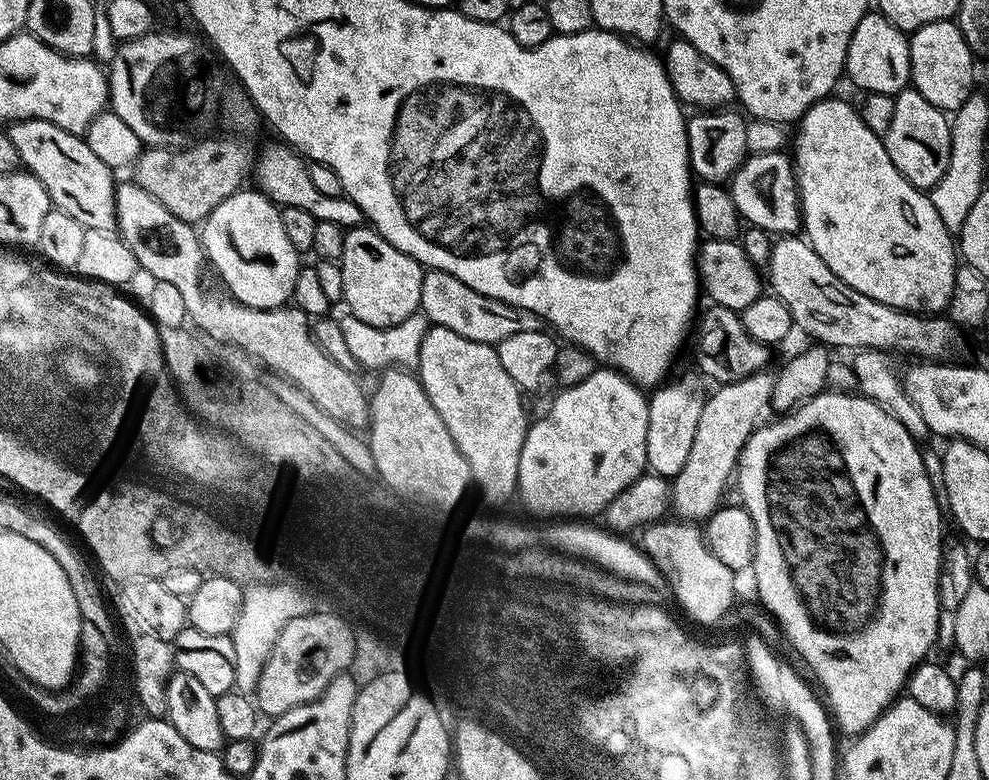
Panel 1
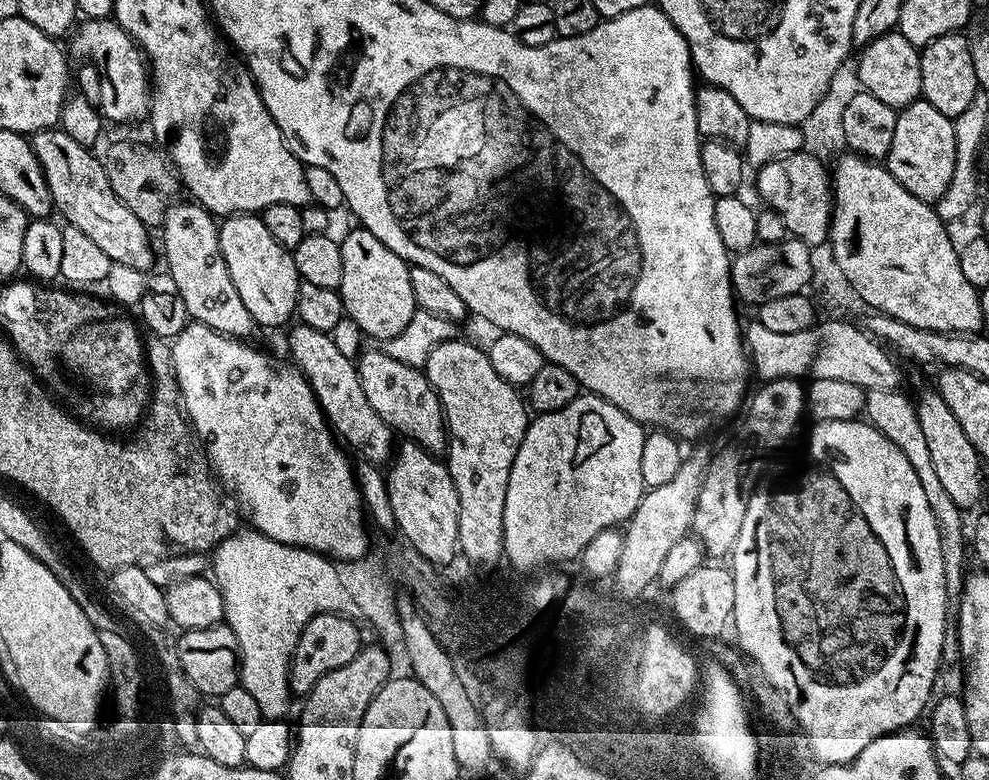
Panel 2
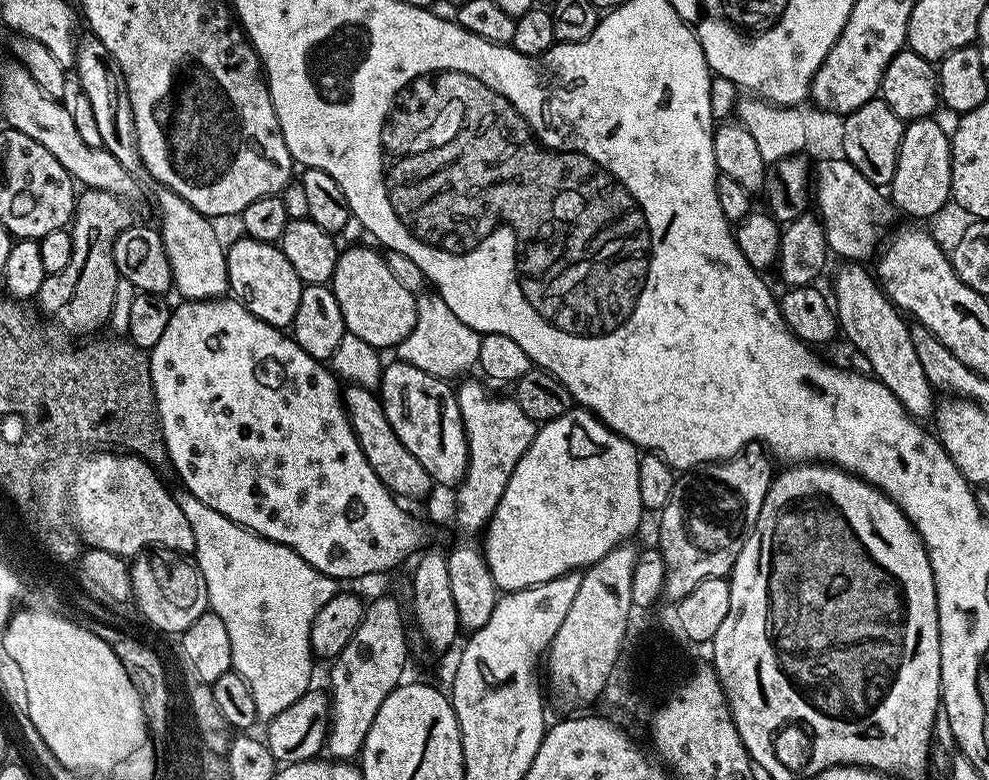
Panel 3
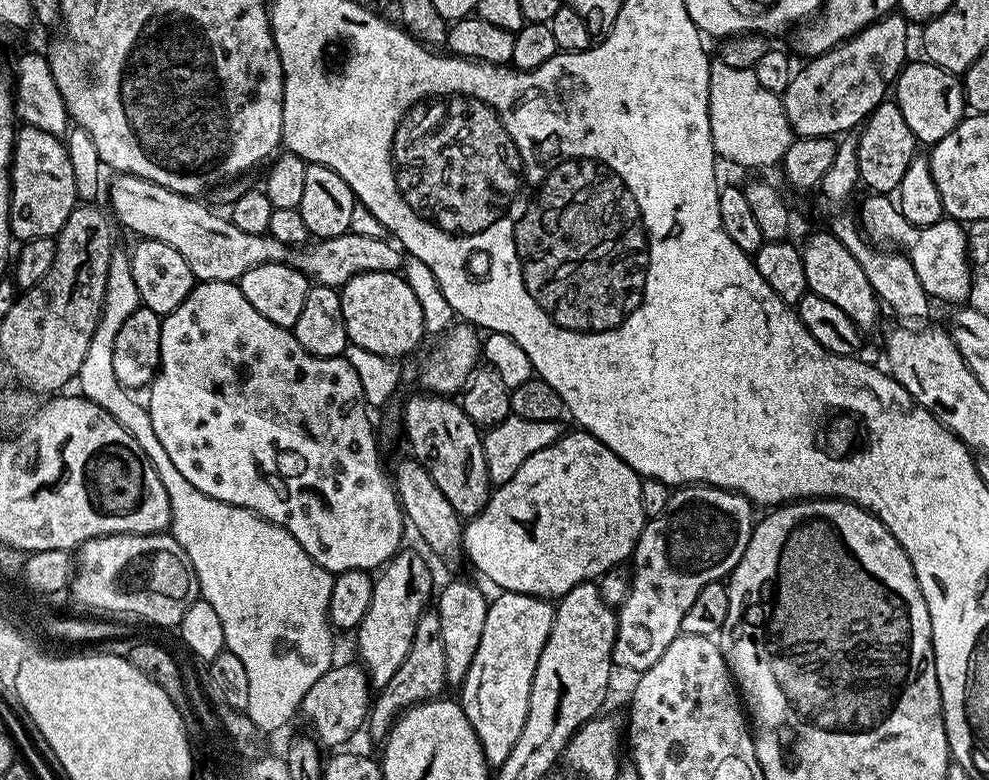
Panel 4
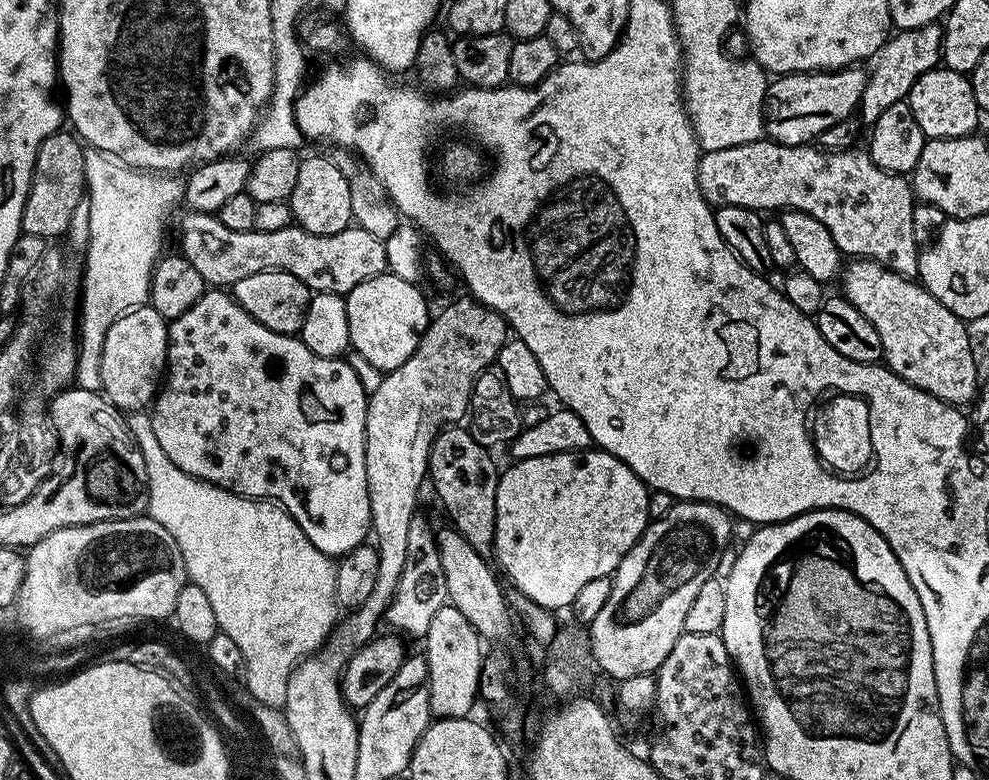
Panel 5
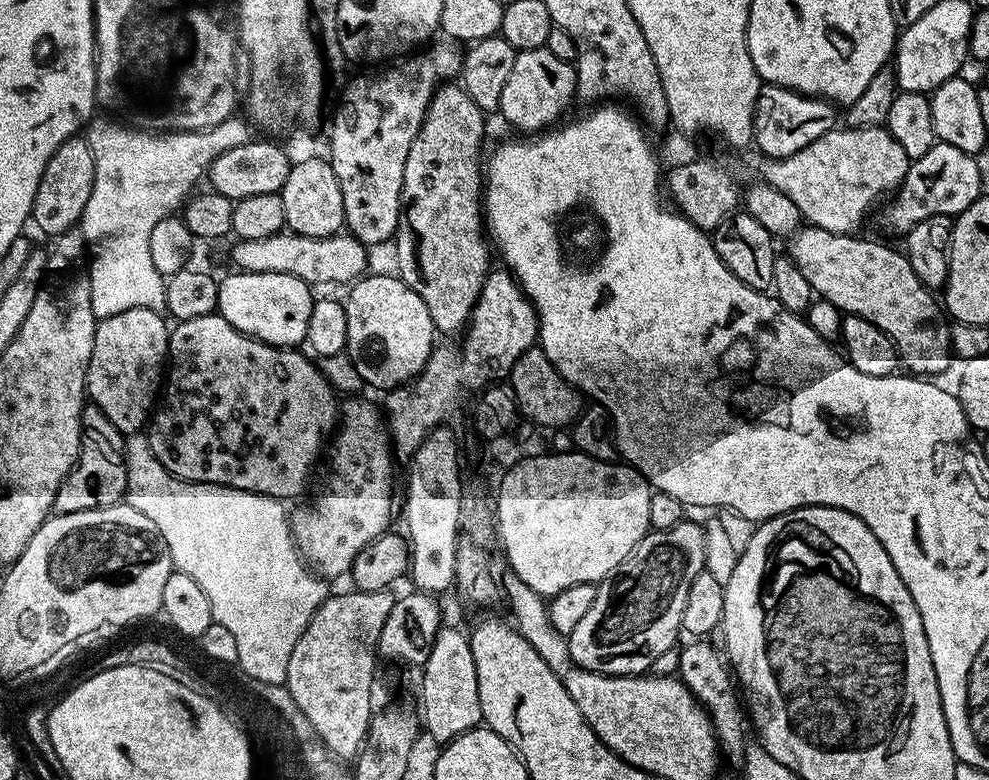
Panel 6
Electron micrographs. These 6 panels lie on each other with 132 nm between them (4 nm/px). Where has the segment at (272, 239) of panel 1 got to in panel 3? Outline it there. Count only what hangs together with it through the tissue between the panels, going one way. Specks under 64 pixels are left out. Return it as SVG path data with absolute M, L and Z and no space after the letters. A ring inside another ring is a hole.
M247 238L239 239L230 244L227 249L228 287L231 295L244 304L246 310L250 310L250 314L262 318L262 322L281 330L287 329L291 325L294 314L298 314L298 298L302 298L304 289L298 274L294 274L294 266L290 266L290 262L286 262L286 254L282 254L282 250L276 244L267 244Z

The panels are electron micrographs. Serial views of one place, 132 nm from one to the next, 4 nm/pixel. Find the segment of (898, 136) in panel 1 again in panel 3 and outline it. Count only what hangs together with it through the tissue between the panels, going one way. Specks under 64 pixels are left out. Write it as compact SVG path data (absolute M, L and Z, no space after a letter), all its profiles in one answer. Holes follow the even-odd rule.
M936 118L913 120L905 127L902 146L898 150L898 166L894 170L894 178L890 185L890 200L899 211L901 208L906 215L917 216L922 220L920 222L927 221L952 200L952 141L946 128L944 132L943 126Z

